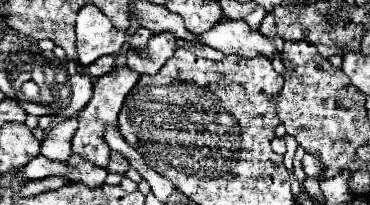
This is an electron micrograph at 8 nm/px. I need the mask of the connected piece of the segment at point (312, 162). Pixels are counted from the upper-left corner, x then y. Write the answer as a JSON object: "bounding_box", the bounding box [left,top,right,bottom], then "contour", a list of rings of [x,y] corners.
{"bounding_box":[302,153,323,179],"contour":[[[308,153],[303,157],[302,166],[306,175],[317,179],[323,168],[322,163],[316,157]]]}

